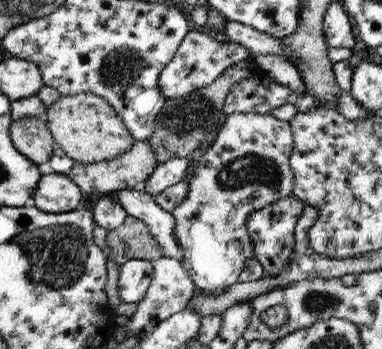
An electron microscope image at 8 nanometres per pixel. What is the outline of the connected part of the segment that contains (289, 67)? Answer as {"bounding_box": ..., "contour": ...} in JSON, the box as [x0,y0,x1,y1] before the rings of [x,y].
{"bounding_box":[254,55,311,95],"contour":[[[256,55],[254,61],[263,73],[272,77],[272,81],[278,81],[278,83],[290,87],[290,91],[294,91],[294,93],[311,95],[308,86],[302,80],[300,70],[280,55]]]}

